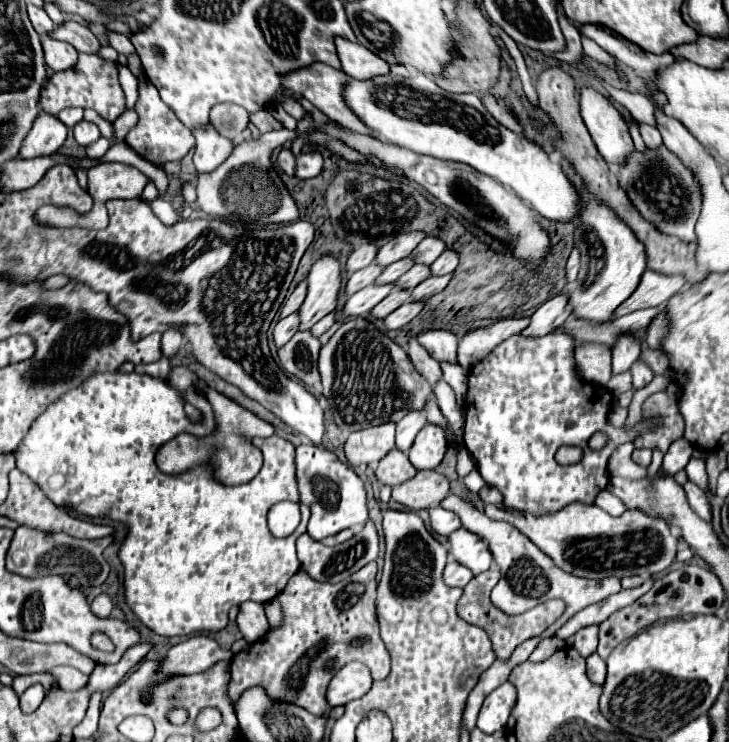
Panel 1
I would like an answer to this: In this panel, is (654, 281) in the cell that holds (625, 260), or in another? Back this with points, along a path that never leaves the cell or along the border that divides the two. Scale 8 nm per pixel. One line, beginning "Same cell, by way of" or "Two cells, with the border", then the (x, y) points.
Two cells, with the border (614, 317), (615, 311), (638, 288), (638, 284), (647, 269)

